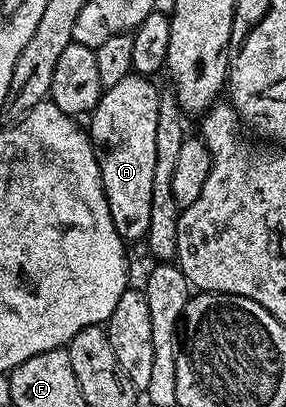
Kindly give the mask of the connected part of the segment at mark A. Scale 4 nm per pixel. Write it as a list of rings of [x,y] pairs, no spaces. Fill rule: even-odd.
[[[130,75],[115,83],[115,87],[104,90],[97,105],[88,118],[87,132],[94,144],[93,160],[99,163],[101,176],[101,192],[103,200],[113,216],[115,231],[119,231],[122,241],[146,240],[151,223],[151,195],[155,183],[155,126],[159,119],[159,103],[161,93],[153,86],[154,82],[148,77]]]

